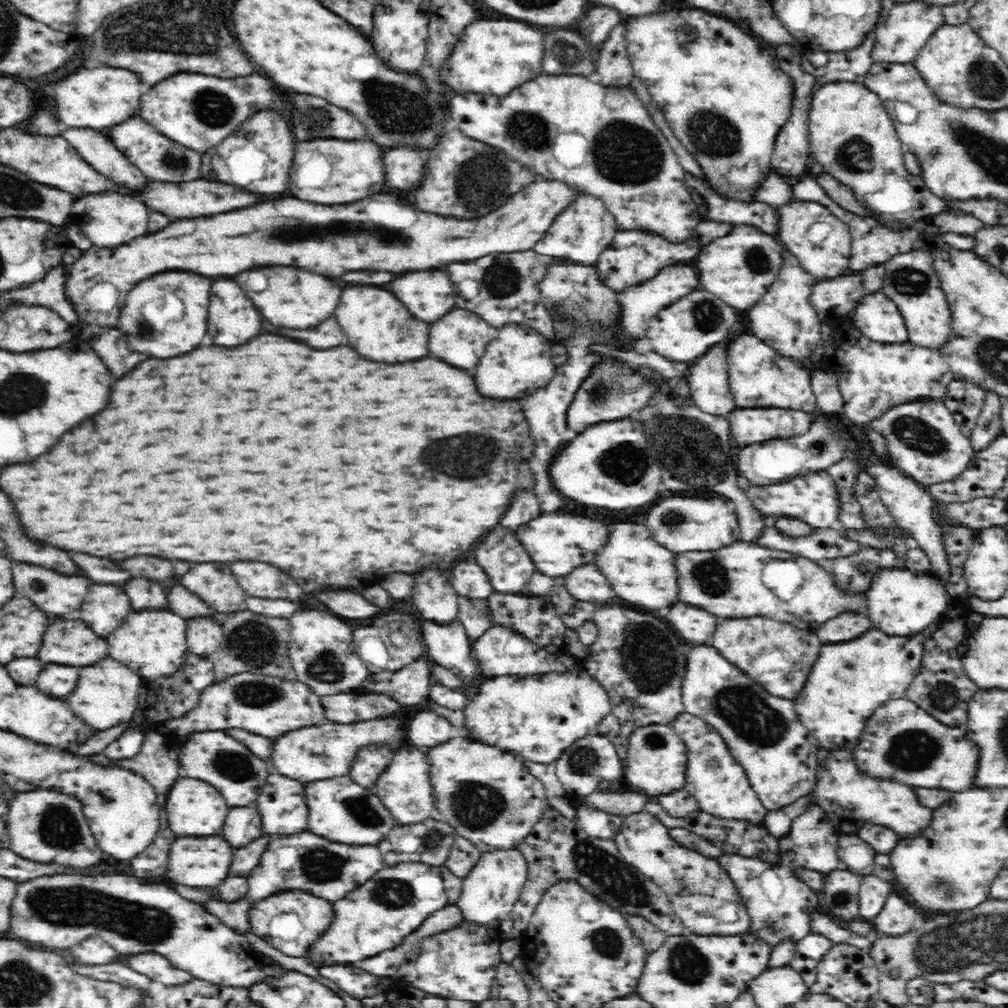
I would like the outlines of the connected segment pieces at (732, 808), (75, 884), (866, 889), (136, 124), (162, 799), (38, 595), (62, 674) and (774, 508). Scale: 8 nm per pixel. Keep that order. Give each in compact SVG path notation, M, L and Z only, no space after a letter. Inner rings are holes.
M688 712L677 714L670 726L688 748L686 750L686 786L683 788L686 788L686 791L696 798L701 810L725 819L735 818L762 822L768 810L764 808L756 791L752 788L744 768L737 762L733 754L730 754L724 738L718 734L718 730L712 728L710 723L704 722L704 719L694 716L694 714L688 714ZM712 758L720 760L720 766L716 767L718 772L706 764Z
M42 876L22 882L18 886L16 900L10 910L10 932L18 938L34 942L34 946L46 948L70 948L88 936L100 936L120 954L158 952L166 956L172 965L180 966L196 979L224 986L244 986L262 982L264 976L274 976L280 968L270 957L258 952L246 938L224 926L219 918L204 911L200 904L192 904L162 884L140 884L134 876Z
M861 875L861 889L859 892L859 917L861 920L872 922L872 919L882 910L886 897L895 887L874 875Z
M136 116L128 118L128 120L126 120L126 124L122 124L122 126L118 124L116 128L112 128L110 136L112 136L114 144L130 158L130 162L134 162L134 166L138 166L144 172L146 178L156 180L156 182L178 183L196 180L196 176L200 178L203 154L164 138L148 122L136 118Z
M140 749L133 758L126 758L118 762L112 762L103 753L86 757L103 766L118 764L123 768L141 774L158 792L158 804L162 810L166 806L170 788L180 778L180 760L178 760L178 754L172 750L166 750L166 752L158 750L154 754L144 754L144 750Z
M18 562L18 564L14 564L14 584L18 588L18 595L26 594L26 597L38 604L42 610L54 612L54 614L66 614L68 610L80 608L92 582L82 574L70 574L68 576L68 574L58 574L54 570L38 566L38 564Z
M46 664L36 686L46 690L46 694L54 694L56 698L66 698L76 690L80 678L80 668L62 666L62 664Z
M809 470L804 474L784 480L768 486L750 486L746 490L748 498L762 510L762 514L774 514L775 518L785 516L795 518L805 522L811 528L835 528L842 529L840 522L840 493L839 486L834 481L834 477L828 473L828 470Z

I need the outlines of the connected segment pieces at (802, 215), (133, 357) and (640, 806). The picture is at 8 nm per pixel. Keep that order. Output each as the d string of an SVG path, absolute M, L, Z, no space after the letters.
M792 200L791 204L779 207L780 240L786 248L800 260L800 265L818 280L828 280L843 276L850 269L852 235L848 226L829 208L818 202Z
M104 329L102 336L96 336L96 340L92 346L96 350L102 350L98 354L102 354L102 360L106 362L106 366L110 366L110 372L114 376L124 376L128 372L132 372L138 362L146 360L148 356L146 354L138 354L138 352L132 352L124 340L122 333L114 329Z
M596 790L590 795L586 795L588 805L596 805L604 811L610 811L612 814L636 814L646 811L646 806L650 802L654 802L654 797L651 795L636 794L636 792L600 792Z

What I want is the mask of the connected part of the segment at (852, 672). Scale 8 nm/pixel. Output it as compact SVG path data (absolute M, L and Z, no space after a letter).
M935 622L928 631L914 637L892 638L880 630L870 630L870 634L856 641L823 645L810 682L806 682L802 694L794 699L800 720L822 747L831 751L854 750L874 711L886 701L905 698L921 667L922 644L940 625L941 622Z

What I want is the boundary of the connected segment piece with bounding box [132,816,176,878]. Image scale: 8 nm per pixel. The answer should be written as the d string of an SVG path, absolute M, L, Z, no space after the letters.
M160 818L160 834L156 840L138 856L132 860L132 868L136 876L148 878L148 876L162 876L168 870L168 852L174 844L176 836L170 832L168 818Z

